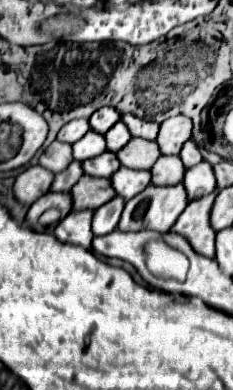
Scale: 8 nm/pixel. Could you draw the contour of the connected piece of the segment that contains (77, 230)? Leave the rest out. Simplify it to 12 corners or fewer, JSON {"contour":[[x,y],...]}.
{"contour":[[72,210],[54,228],[60,242],[90,248],[94,210]]}

